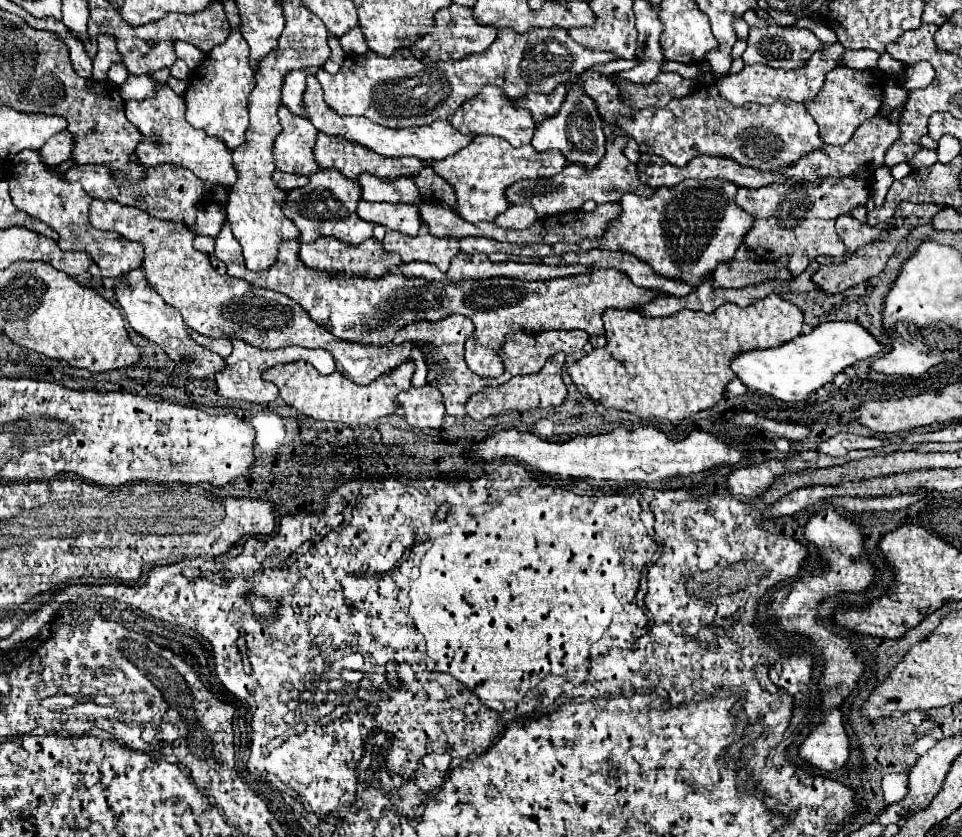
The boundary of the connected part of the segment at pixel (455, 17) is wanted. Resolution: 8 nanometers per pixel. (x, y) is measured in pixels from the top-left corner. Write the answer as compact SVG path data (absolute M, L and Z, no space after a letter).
M451 4L435 14L435 28L431 32L431 42L417 42L415 46L411 46L411 52L415 58L427 60L427 62L433 62L433 60L455 62L455 60L465 58L469 54L485 52L495 38L497 38L497 30L489 28L489 26L479 26L477 20L473 18L471 8Z

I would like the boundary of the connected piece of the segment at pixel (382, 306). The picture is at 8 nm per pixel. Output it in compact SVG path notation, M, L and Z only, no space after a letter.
M227 222L215 238L215 256L227 264L227 274L247 280L259 288L271 288L289 296L293 302L303 306L307 314L319 326L327 328L337 340L385 346L395 334L417 320L439 322L451 314L463 314L475 324L475 338L465 346L467 366L487 378L497 378L503 374L503 364L499 360L499 350L505 342L505 334L521 330L585 330L589 335L604 335L601 316L607 308L633 308L651 302L661 292L643 290L625 274L617 270L591 270L589 274L577 274L569 278L549 280L549 282L523 282L511 278L487 278L487 280L467 280L467 282L427 282L425 278L405 276L401 272L389 272L383 278L355 278L355 276L331 276L317 270L307 270L295 254L299 252L299 242L281 242L279 258L275 262L275 272L251 272L245 268L239 242L231 234Z

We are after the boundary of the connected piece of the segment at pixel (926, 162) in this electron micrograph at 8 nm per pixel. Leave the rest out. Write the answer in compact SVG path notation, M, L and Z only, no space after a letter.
M925 150L925 152L919 152L915 154L915 158L911 158L911 162L907 162L909 166L915 168L925 168L925 166L931 166L937 162L937 152L935 150Z

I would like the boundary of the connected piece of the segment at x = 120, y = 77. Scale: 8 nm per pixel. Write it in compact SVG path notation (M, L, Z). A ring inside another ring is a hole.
M121 62L112 64L108 71L108 81L119 87L128 78L127 68Z

